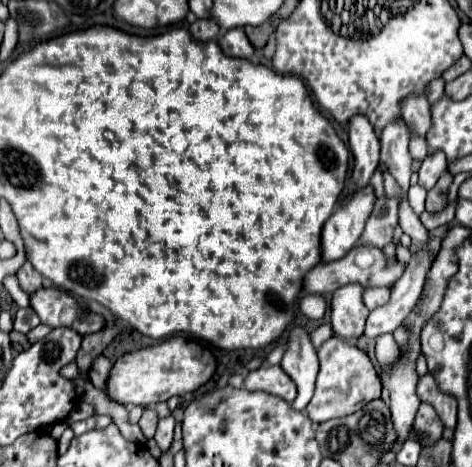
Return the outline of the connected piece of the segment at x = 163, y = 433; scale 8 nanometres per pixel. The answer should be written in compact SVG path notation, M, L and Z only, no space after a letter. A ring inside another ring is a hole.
M171 415L159 419L157 431L155 431L155 441L157 441L157 445L161 447L161 451L169 449L169 445L171 445L171 439L173 439L173 427L175 427L175 419L173 419Z

